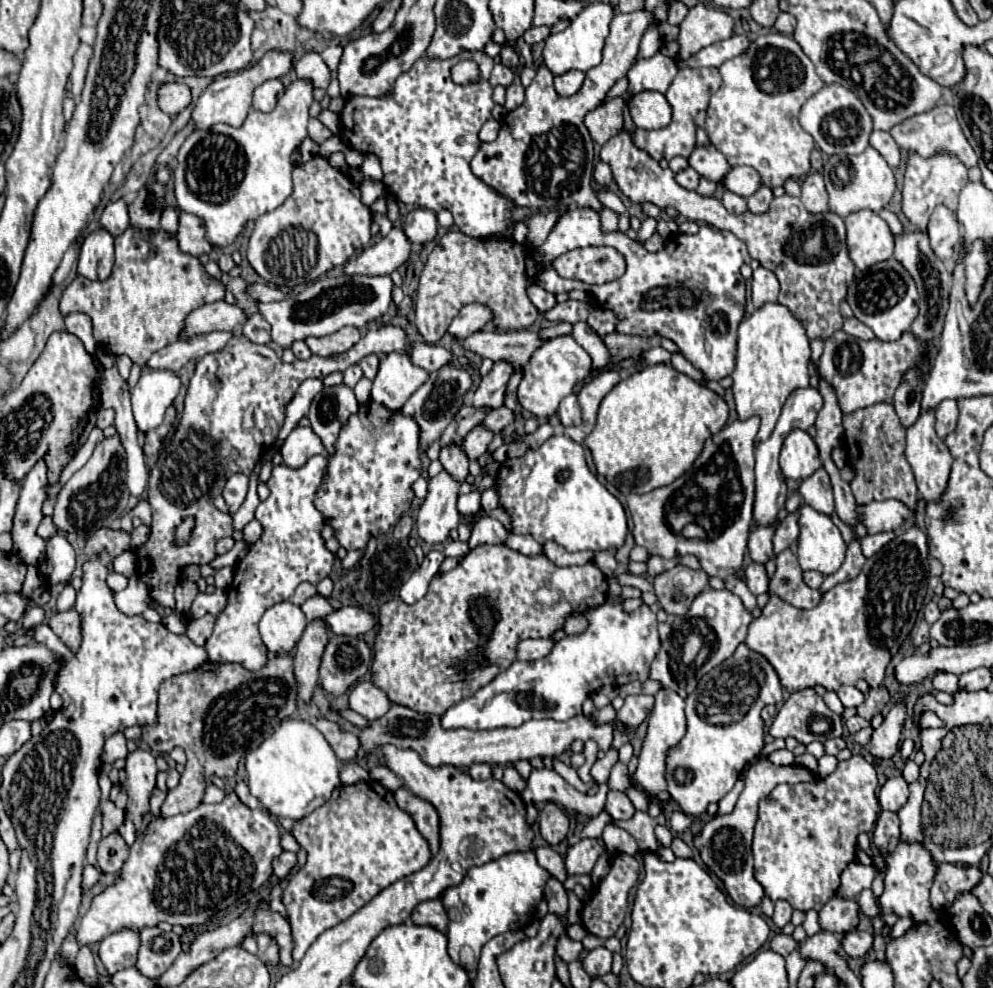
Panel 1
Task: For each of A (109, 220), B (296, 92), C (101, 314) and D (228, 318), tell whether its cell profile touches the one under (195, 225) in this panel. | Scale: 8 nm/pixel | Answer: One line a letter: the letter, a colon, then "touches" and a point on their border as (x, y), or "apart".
A: apart
B: touches (203, 223)
C: touches (181, 249)
D: apart

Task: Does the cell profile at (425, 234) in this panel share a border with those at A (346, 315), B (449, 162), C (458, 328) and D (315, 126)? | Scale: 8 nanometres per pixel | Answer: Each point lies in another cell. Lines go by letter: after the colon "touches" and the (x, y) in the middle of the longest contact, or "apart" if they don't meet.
A: apart
B: touches (425, 207)
C: apart
D: apart

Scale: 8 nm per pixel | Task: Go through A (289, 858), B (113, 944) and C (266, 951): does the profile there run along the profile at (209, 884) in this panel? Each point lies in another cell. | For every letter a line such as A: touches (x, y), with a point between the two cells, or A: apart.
A: touches (271, 864)
B: touches (120, 929)
C: apart

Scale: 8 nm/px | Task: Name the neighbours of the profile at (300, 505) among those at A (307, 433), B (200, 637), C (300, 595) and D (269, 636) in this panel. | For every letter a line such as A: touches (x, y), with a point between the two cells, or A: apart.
A: touches (304, 463)
B: touches (211, 632)
C: touches (298, 585)
D: touches (261, 618)

